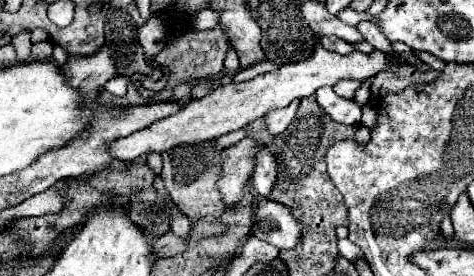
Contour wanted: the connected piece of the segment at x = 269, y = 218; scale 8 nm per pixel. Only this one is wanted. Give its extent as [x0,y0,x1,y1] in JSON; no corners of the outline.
[253,196,303,250]

